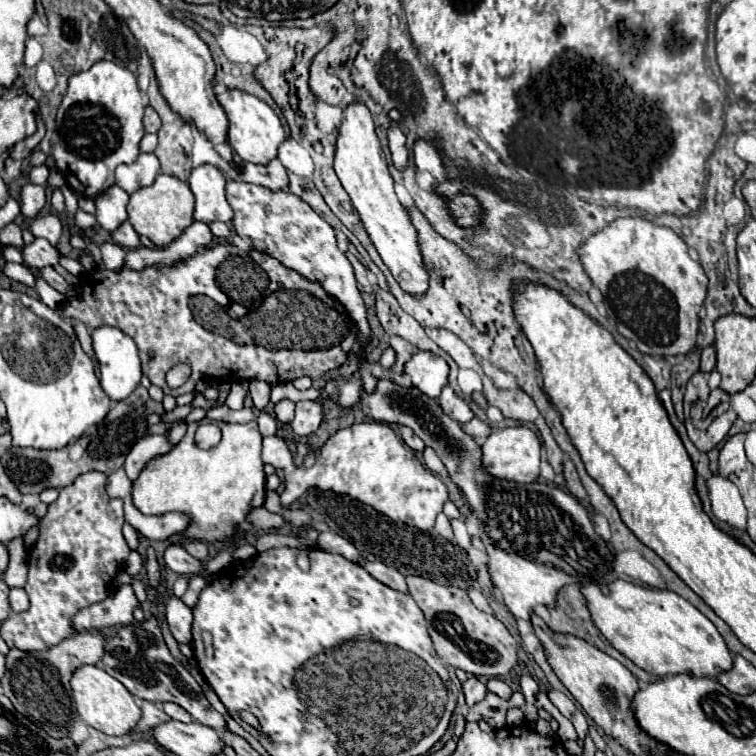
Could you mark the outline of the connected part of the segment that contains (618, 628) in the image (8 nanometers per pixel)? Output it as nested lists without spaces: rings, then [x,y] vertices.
[[[613,580],[607,584],[607,592],[599,584],[581,586],[581,594],[587,600],[591,622],[605,636],[605,640],[635,666],[657,674],[695,674],[695,678],[717,676],[717,670],[725,672],[733,664],[721,634],[691,602],[679,594],[663,588],[649,588],[625,580]]]

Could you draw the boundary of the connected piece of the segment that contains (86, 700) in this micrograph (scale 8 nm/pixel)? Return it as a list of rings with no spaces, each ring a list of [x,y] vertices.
[[[81,666],[79,670],[75,670],[75,674],[71,676],[71,690],[81,720],[103,734],[123,736],[131,732],[141,718],[141,708],[137,706],[135,696],[99,666]]]

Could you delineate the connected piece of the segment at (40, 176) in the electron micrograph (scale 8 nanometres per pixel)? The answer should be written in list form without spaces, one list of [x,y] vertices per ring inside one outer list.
[[[35,166],[33,170],[31,170],[31,174],[29,174],[29,178],[31,178],[31,182],[33,184],[41,184],[41,186],[45,186],[45,182],[47,182],[47,176],[49,176],[49,170],[47,170],[47,166]]]

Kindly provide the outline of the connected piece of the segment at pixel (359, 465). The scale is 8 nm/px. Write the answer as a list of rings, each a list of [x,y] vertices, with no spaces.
[[[363,422],[335,432],[319,450],[311,468],[297,468],[287,444],[279,436],[263,438],[261,458],[285,472],[285,492],[281,494],[281,504],[285,508],[309,488],[317,486],[319,490],[333,490],[335,494],[347,494],[363,504],[369,504],[393,522],[401,520],[407,526],[431,530],[435,516],[443,510],[447,500],[445,484],[421,464],[415,452],[385,422]]]

